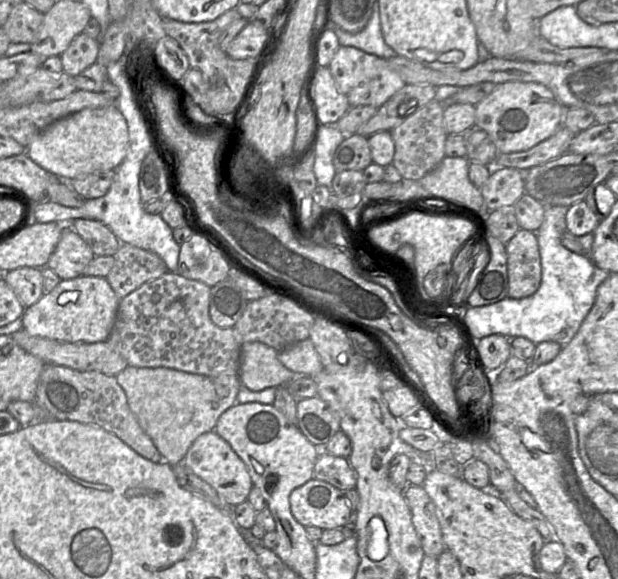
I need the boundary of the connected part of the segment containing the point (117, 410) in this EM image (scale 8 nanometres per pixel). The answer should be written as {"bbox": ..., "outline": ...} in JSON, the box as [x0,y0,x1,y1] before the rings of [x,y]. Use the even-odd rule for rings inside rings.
{"bbox":[35,363,163,463],"outline":[[[45,363],[38,380],[35,399],[53,415],[54,419],[99,426],[115,434],[142,457],[155,463],[163,461],[153,441],[141,428],[131,411],[124,390],[113,376],[98,371],[79,371]]]}

